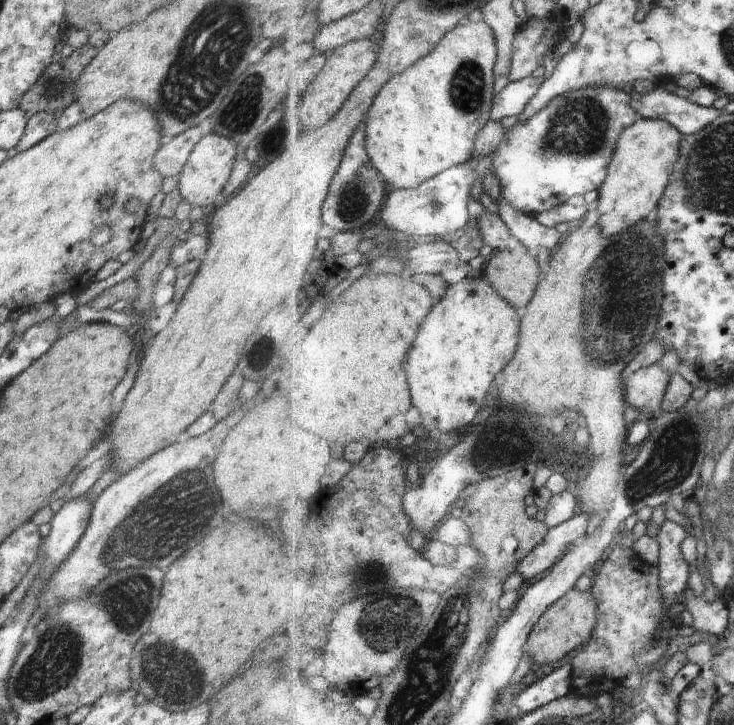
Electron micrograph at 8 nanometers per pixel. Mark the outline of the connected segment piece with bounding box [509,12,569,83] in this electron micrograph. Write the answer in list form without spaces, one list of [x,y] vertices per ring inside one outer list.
[[[561,12],[549,19],[533,19],[518,32],[514,41],[514,62],[510,83],[528,78],[544,66],[546,58],[566,37],[569,25]]]

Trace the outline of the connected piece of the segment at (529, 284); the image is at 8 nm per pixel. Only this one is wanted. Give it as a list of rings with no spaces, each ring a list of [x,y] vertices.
[[[519,242],[506,250],[493,252],[482,274],[493,283],[502,298],[517,308],[532,302],[544,277],[536,255]]]

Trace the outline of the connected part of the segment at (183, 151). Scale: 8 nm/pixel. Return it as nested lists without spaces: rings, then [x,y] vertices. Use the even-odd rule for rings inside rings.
[[[189,128],[178,136],[161,141],[160,150],[152,160],[152,168],[163,177],[178,177],[202,136],[200,128]]]

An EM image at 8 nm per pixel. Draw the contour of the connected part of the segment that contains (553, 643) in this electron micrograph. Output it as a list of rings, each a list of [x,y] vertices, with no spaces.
[[[576,587],[571,590],[562,602],[556,602],[550,606],[548,612],[538,622],[538,626],[530,635],[526,656],[531,659],[532,664],[544,666],[554,664],[562,658],[566,658],[570,652],[574,652],[578,646],[585,646],[594,636],[599,619],[599,600],[593,590],[583,591]]]

